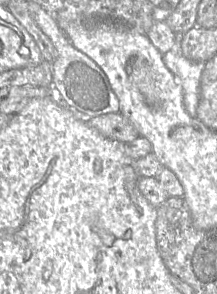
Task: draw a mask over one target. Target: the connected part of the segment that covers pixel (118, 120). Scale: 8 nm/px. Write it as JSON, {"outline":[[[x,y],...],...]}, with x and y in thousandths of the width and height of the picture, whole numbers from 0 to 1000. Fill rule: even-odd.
{"outline":[[[558,381],[410,401],[401,418],[479,466],[567,486],[594,486],[641,466],[636,446]]]}

